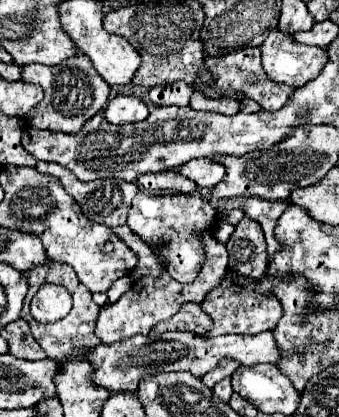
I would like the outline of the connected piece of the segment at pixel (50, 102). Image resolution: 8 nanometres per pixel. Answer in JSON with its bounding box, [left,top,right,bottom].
[22,55,110,135]

